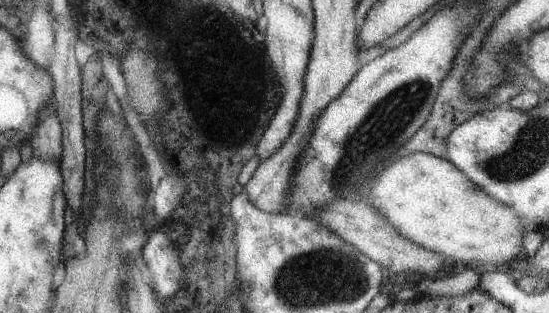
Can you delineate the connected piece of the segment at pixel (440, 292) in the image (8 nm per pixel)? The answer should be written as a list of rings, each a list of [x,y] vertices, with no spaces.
[[[459,265],[456,274],[444,278],[424,278],[415,286],[418,297],[453,297],[464,294],[470,289],[479,288],[478,272],[472,265]]]

